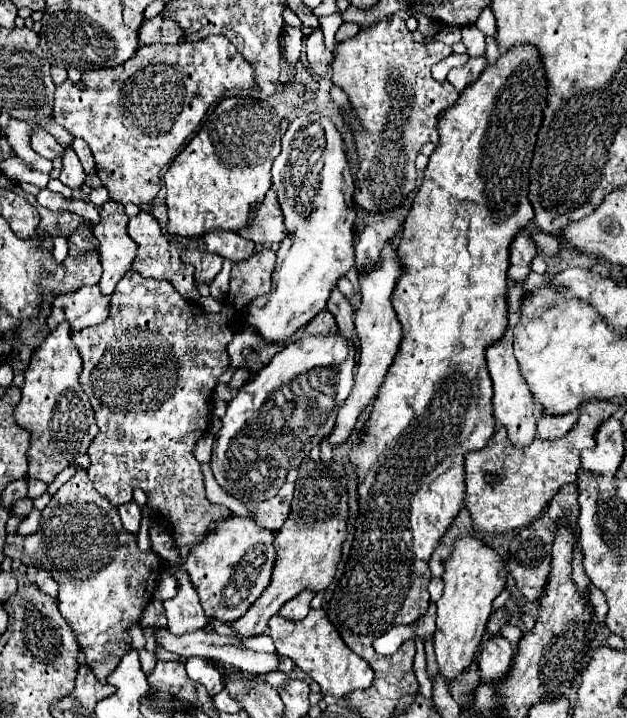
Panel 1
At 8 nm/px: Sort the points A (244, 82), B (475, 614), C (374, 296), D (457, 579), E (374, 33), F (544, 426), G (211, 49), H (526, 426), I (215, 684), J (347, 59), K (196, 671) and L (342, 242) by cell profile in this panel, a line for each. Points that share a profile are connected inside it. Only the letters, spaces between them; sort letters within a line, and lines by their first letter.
A G
B D
C
E J
F
H
I K
L

